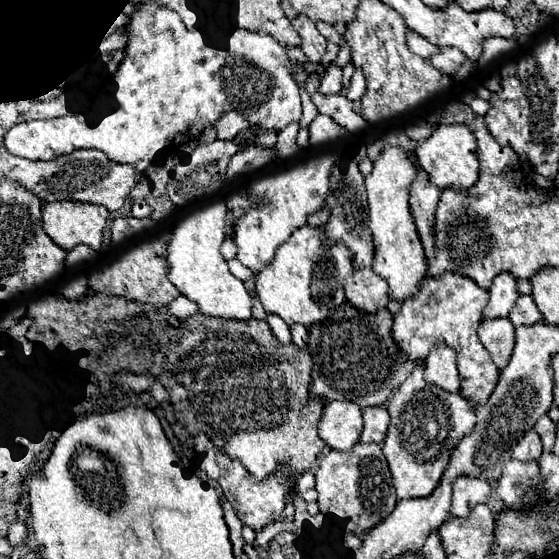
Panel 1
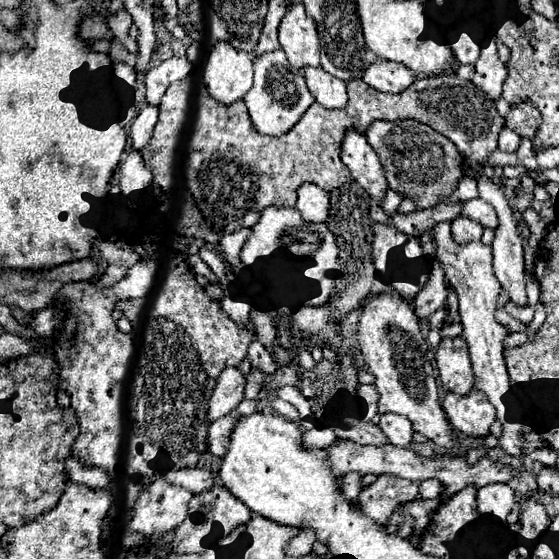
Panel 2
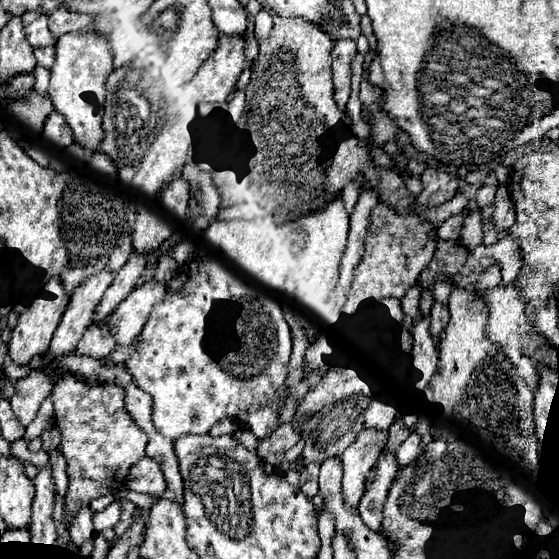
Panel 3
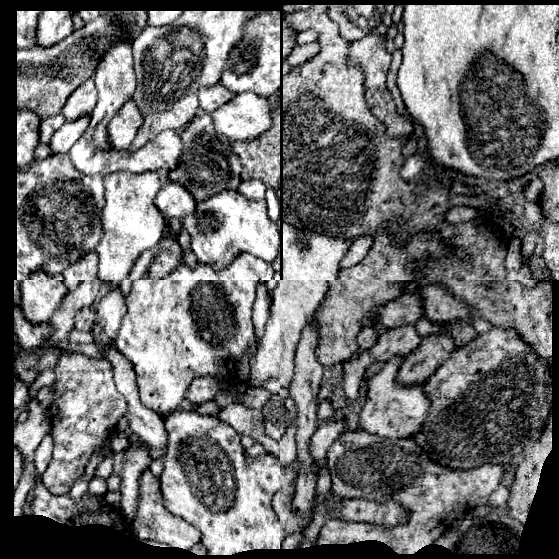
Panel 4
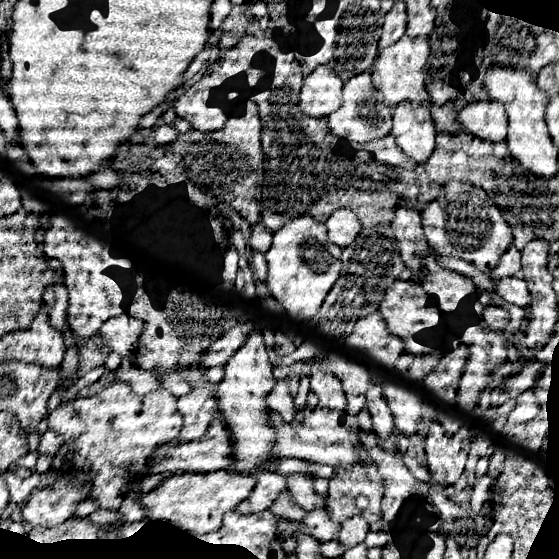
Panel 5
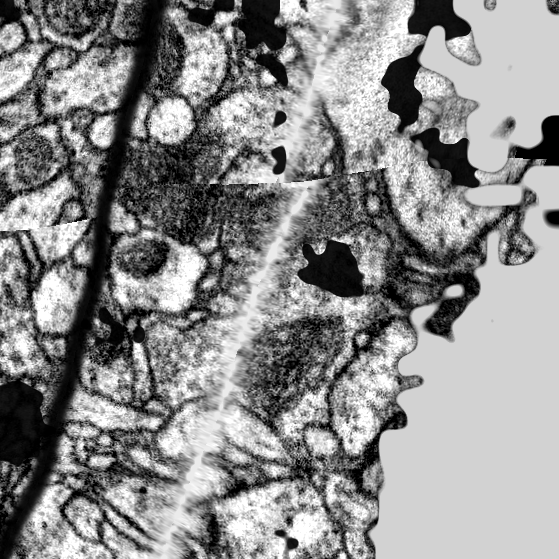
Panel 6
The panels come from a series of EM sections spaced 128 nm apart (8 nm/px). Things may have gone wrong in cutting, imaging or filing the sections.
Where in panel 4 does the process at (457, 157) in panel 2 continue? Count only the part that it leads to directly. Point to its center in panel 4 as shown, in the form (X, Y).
(84, 100)

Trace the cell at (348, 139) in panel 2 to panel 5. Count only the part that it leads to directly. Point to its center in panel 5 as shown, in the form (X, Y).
(405, 228)

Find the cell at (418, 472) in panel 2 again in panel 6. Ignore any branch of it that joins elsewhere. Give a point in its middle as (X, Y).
(133, 500)

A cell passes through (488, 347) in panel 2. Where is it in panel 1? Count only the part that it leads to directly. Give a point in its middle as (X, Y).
(451, 308)

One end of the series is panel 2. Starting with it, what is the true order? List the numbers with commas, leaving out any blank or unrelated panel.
2, 5, 6, 1, 4, 3

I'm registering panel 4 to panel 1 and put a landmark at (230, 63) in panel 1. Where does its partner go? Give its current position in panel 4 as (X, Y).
(220, 498)

